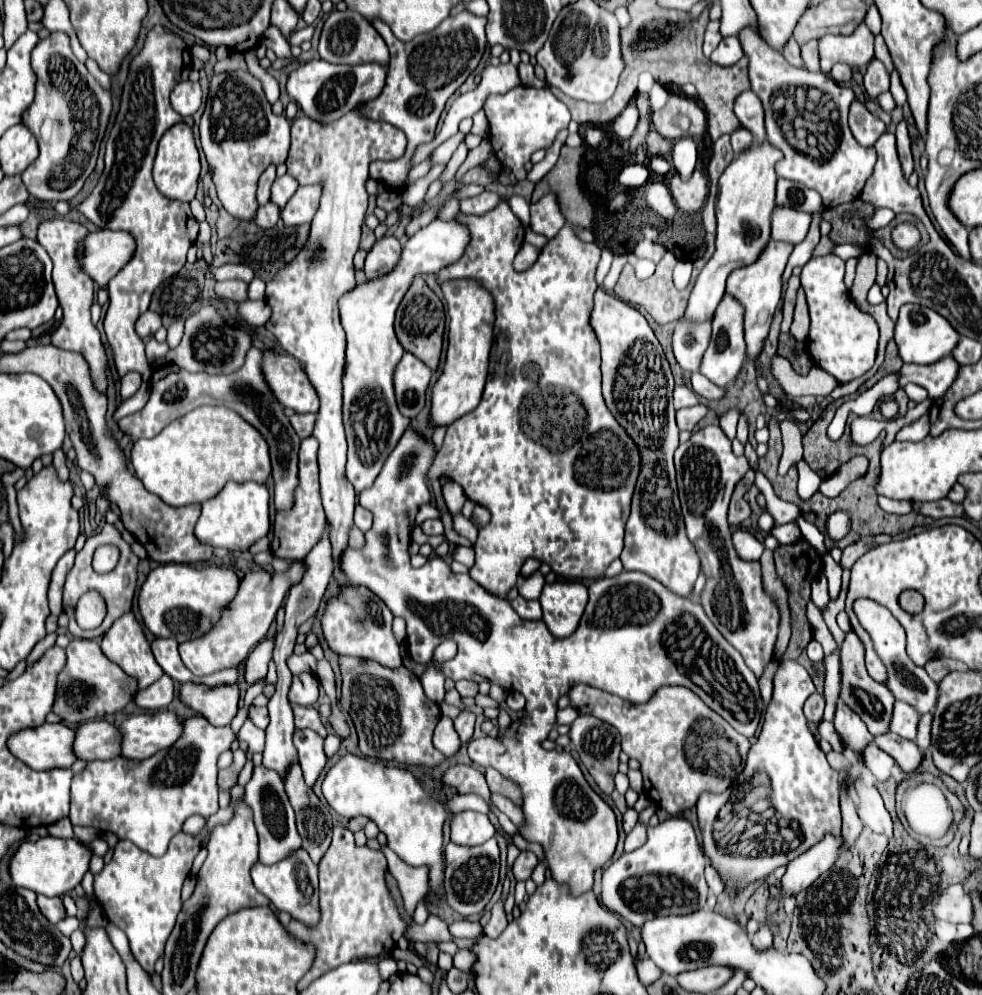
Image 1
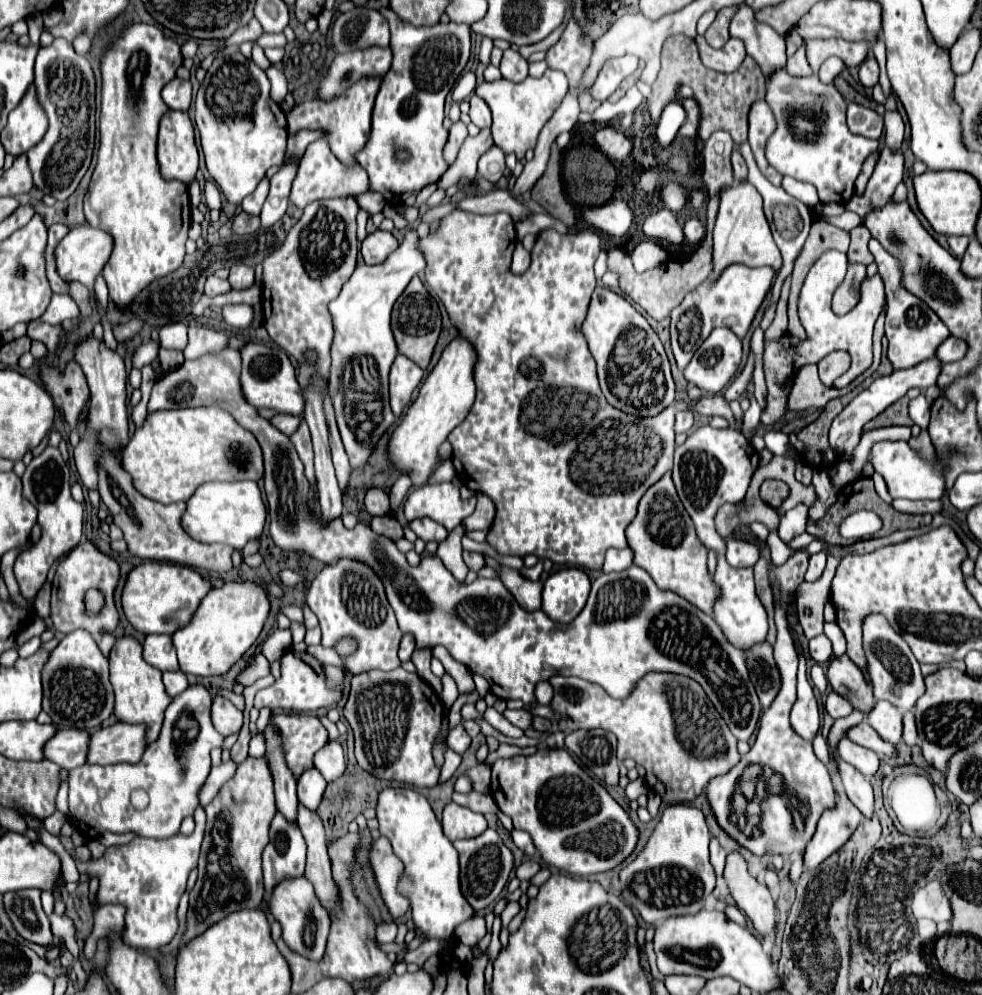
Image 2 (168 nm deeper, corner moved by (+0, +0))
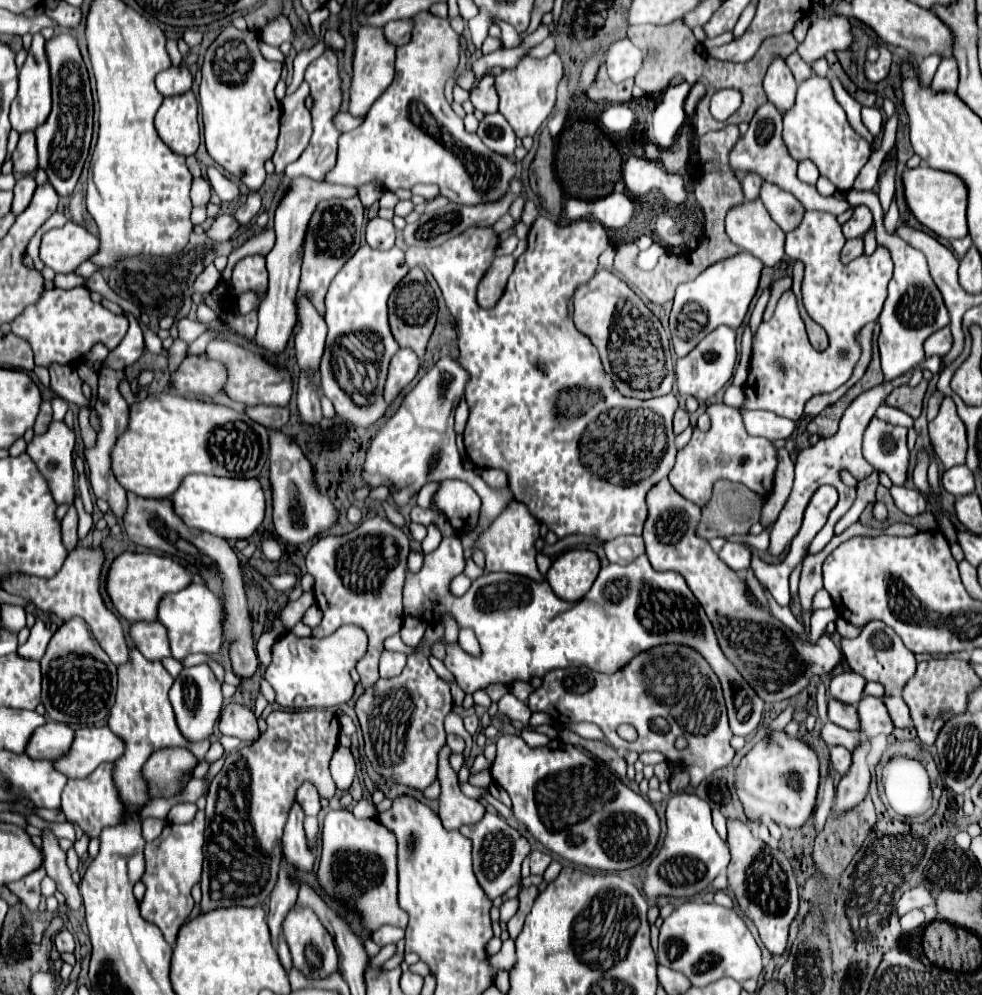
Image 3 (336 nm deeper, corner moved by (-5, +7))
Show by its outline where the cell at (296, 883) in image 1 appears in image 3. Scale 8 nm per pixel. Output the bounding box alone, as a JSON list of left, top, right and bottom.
[282,904,338,978]

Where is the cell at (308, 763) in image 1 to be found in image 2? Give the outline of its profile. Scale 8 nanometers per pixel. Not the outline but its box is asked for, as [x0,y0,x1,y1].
[297,767,325,811]

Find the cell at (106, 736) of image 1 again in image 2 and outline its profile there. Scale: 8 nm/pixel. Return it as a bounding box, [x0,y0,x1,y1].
[45,729,89,769]

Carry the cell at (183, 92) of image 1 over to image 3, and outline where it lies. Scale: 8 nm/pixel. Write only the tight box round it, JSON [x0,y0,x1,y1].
[156,66,192,96]

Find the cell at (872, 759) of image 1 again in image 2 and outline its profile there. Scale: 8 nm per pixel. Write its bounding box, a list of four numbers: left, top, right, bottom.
[837,737,879,779]

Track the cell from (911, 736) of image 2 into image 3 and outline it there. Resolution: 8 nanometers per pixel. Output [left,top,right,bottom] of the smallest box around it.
[884,696,912,728]

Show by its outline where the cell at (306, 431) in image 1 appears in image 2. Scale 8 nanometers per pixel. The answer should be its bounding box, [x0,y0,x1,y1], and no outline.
[269,413,299,435]

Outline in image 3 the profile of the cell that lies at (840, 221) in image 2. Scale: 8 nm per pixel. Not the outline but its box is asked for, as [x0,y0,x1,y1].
[730,102,852,216]

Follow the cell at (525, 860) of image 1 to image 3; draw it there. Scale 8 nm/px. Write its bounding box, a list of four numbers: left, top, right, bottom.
[530,852,552,874]

